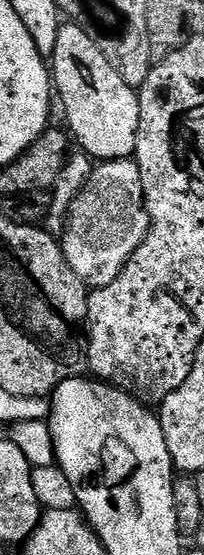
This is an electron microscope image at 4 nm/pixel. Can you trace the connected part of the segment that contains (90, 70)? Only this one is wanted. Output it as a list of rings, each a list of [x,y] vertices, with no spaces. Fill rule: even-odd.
[[[80,24],[61,25],[58,44],[51,54],[50,73],[58,102],[64,105],[67,129],[81,151],[93,160],[118,162],[135,155],[140,127],[137,91],[110,64],[104,46],[96,43]]]

